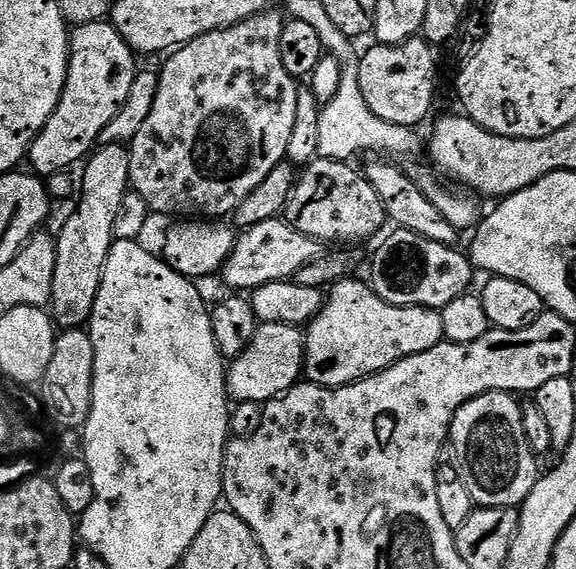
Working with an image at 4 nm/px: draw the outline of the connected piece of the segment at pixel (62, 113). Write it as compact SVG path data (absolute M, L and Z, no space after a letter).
M107 20L75 26L68 43L68 74L58 107L28 149L27 160L41 178L79 166L97 148L105 127L118 115L132 94L138 72L137 54Z

